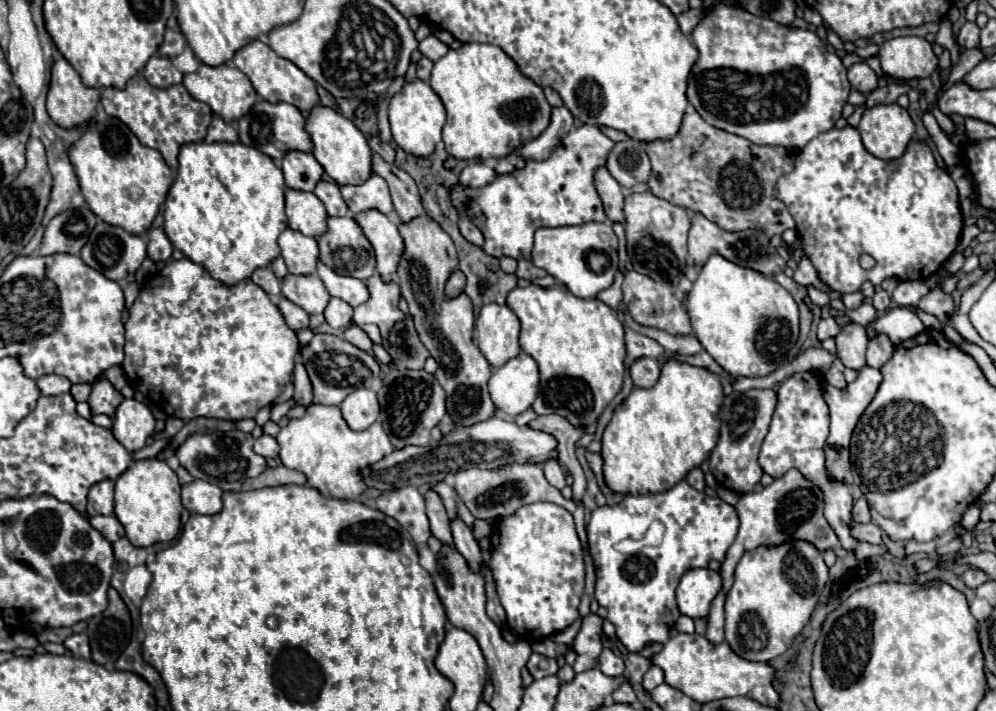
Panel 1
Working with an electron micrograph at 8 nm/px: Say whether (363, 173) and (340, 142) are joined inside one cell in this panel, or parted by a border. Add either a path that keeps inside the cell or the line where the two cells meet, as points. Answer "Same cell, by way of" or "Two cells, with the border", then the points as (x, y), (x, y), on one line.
Same cell, by way of (352, 159)

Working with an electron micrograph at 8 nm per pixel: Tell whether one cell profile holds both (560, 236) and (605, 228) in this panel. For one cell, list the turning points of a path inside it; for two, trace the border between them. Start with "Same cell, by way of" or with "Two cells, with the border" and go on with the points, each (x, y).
Same cell, by way of (583, 239)

